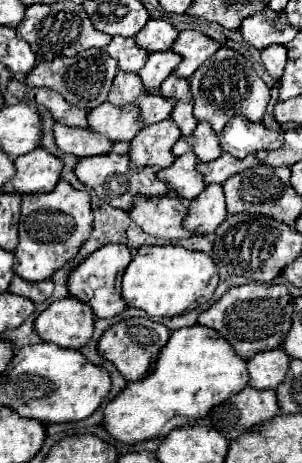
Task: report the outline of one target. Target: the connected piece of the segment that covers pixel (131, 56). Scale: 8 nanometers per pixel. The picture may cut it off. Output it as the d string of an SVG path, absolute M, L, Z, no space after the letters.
M114 36L112 42L106 46L106 52L118 62L118 68L124 72L138 72L148 58L148 52L138 48L134 38L124 36Z

